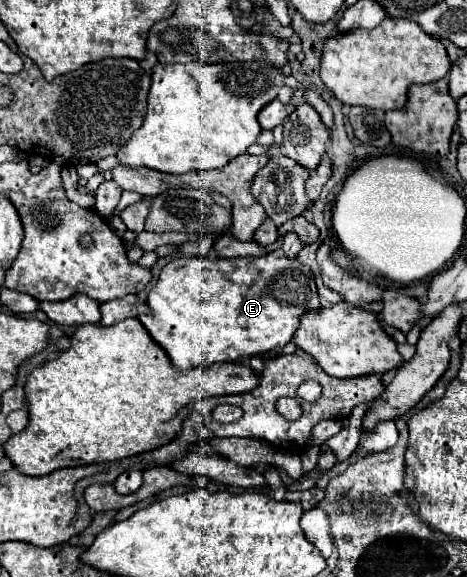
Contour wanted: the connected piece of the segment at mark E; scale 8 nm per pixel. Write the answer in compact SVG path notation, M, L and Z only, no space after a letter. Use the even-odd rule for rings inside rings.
M274 250L260 258L174 258L170 260L148 294L150 314L138 320L150 332L150 338L166 352L170 364L178 370L210 366L214 362L236 362L242 356L256 356L286 346L298 320L306 310L320 308L312 272L298 258L290 260L282 250Z

